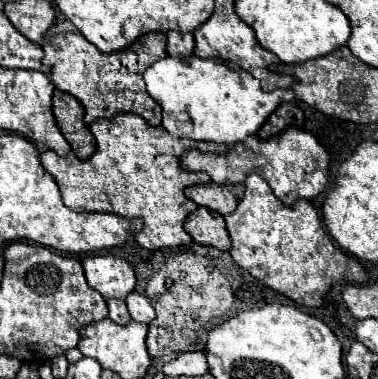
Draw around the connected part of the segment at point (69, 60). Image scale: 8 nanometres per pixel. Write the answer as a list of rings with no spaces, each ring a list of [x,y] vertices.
[[[61,21],[49,27],[49,31],[43,35],[41,47],[45,53],[43,63],[51,65],[51,81],[57,89],[67,91],[81,101],[81,105],[85,107],[87,125],[99,117],[111,119],[117,113],[137,113],[143,119],[147,119],[149,125],[161,125],[161,107],[145,91],[143,73],[151,63],[167,55],[165,33],[147,33],[145,45],[135,43],[115,53],[101,53],[79,33],[79,29],[73,23]]]

